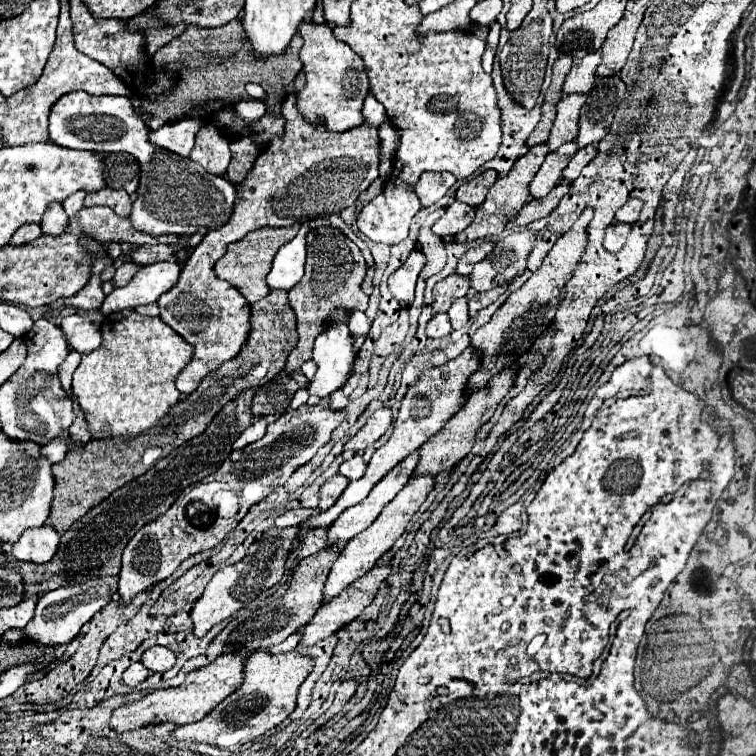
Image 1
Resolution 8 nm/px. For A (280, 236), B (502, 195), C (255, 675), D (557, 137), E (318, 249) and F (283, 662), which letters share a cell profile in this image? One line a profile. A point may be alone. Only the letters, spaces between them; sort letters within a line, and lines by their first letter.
A
B
C F
D
E

